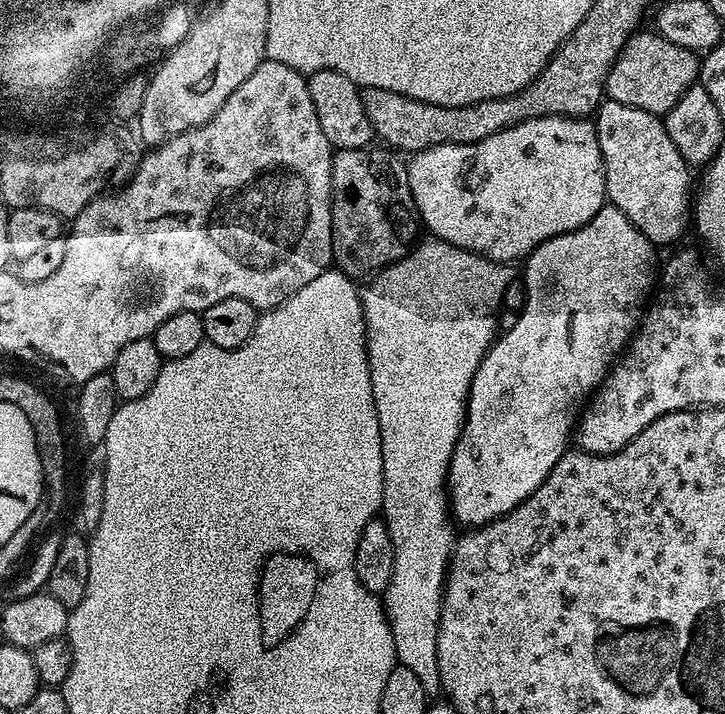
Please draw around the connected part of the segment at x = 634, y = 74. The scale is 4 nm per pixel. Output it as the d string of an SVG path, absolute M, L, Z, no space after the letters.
M638 30L624 43L624 49L608 72L606 96L609 100L663 117L680 101L684 91L697 83L701 57L690 49L665 40L655 31L644 31Z

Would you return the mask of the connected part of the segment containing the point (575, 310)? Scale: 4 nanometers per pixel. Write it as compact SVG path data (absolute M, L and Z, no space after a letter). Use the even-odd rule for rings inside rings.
M605 206L601 208L589 224L584 224L573 232L543 240L534 251L528 253L526 257L528 265L525 266L524 273L522 273L524 289L526 290L524 307L513 319L517 320L505 332L503 329L493 340L474 374L474 382L468 391L468 409L464 415L464 429L460 432L460 437L454 446L452 457L448 463L447 485L450 497L450 512L457 525L465 524L463 527L471 530L473 528L483 528L485 524L492 524L495 520L504 519L522 502L526 502L526 498L533 496L544 485L550 470L554 470L554 466L564 456L565 452L569 451L568 439L571 436L573 439L574 429L577 427L592 393L603 384L604 377L608 375L612 365L625 351L626 345L631 341L646 311L646 305L650 300L650 289L653 287L654 277L658 272L658 260L656 264L656 256L652 251L654 251L653 245L638 231L634 226L634 222L630 222L630 218L626 218L626 214L622 214L622 210Z

